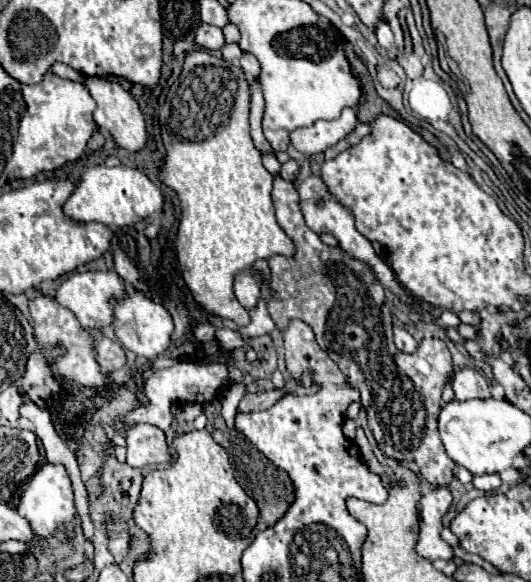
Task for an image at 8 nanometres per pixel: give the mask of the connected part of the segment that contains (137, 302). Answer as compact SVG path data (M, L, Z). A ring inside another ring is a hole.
M132 290L124 298L112 298L110 306L114 312L114 328L116 328L114 334L118 342L122 344L122 348L148 360L156 358L168 348L174 324L170 312L162 304L156 304L154 300L144 296L140 290Z

